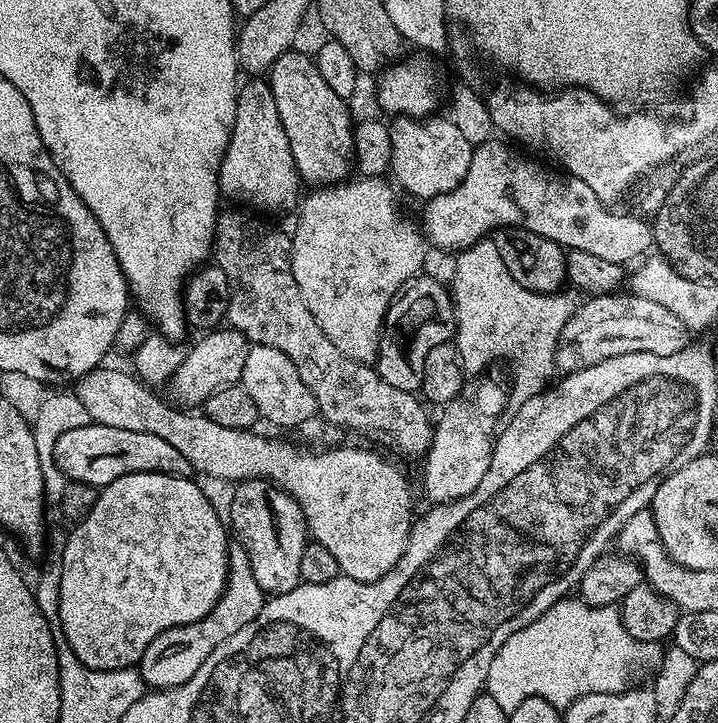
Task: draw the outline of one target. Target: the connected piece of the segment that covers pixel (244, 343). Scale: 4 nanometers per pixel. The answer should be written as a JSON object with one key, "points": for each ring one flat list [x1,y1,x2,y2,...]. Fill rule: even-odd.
{"points":[[231,326,214,328,205,331,201,336,204,337,192,349,189,347,185,351,184,361,174,370,166,384,169,392,167,395,177,405,188,410,204,405,206,398,210,398,210,394,231,384,240,383,242,366,246,366,246,354,250,347,250,341]]}

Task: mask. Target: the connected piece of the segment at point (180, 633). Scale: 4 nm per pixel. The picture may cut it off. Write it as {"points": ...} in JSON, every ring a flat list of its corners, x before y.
{"points":[[239,542,233,543,228,549,228,581,224,583,224,593,218,598,214,610,193,624,183,624,177,628,168,628,150,646,146,646,144,656,140,659,138,671,145,685,152,690,177,688,182,686,210,658,210,654,230,634,238,634,246,622,250,622,262,610,266,593,254,582,254,570,250,570,250,558]]}

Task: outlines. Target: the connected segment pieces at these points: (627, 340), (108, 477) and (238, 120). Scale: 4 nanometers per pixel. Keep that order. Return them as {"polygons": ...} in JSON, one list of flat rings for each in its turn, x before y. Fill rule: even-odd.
{"polygons":[[[635,294,620,295,591,295,589,301,586,304,581,303,575,314,568,319,560,335,558,349,559,363,563,367,565,364,565,369,589,368,606,358,618,358,618,354,668,350,673,347,673,344,676,348,684,348,688,345,689,328,665,306],[675,336,676,342,672,344]],[[91,422,78,429,68,430,54,444,53,460,58,470,69,481,77,484,103,486,126,474,161,472,171,476,191,477,194,470,185,455,158,434,138,434,138,430,117,430,115,426,102,426]],[[252,78,248,85,236,93,236,117,230,134,224,161,220,164,220,190,225,197,265,208,268,212,288,212,297,207,301,199,302,181,294,166,294,154,290,154,290,142,286,130,282,130,282,118,278,118,278,106,274,106,274,94,267,79]]]}

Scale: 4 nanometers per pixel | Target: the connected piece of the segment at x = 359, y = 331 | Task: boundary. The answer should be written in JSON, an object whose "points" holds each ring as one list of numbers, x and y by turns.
{"points":[[364,176,359,179,360,180,352,180,349,184,339,182,327,186,320,186,315,190,309,191,312,192,309,196,307,193,307,195,303,197,302,203,298,208,300,217,296,220,296,236,294,232,294,235,291,237,292,250,290,255,292,258,292,273,298,282,298,290,306,302,310,314,314,314,318,326,322,326,326,338,330,338,330,342,334,342,334,346,338,346,338,350,342,350,342,354,346,354,355,360,372,362,375,361,376,354,380,351,380,334,384,327,384,316,388,313,388,307,390,307,392,301,396,299,396,293,423,269,420,267,424,264,426,240,422,235,421,229,417,227,417,225,415,228,415,226,400,213,400,208,396,205,396,196,392,193,391,186,387,184,387,179,379,176]]}

